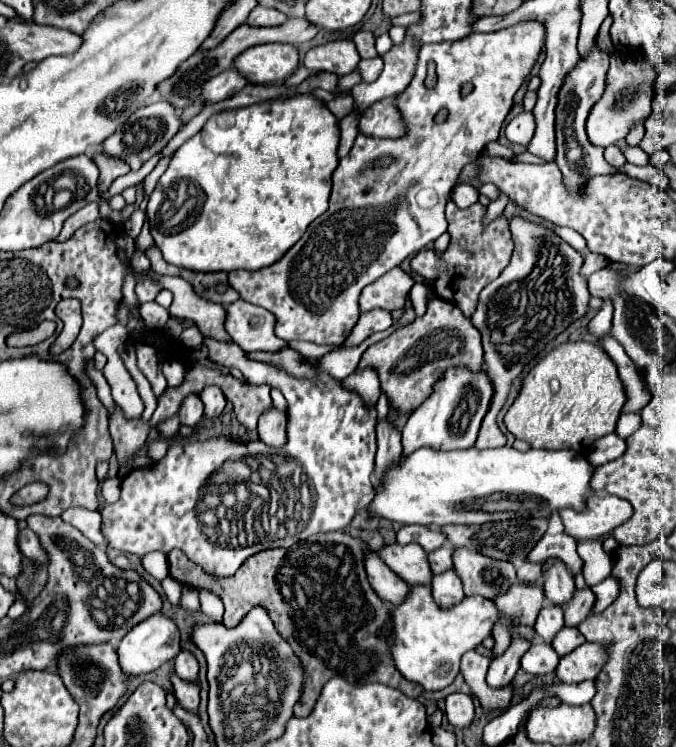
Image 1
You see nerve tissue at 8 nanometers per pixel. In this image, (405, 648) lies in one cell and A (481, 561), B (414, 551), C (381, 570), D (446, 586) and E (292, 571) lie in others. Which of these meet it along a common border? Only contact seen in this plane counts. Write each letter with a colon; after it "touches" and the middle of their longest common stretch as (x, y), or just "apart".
A: touches (480, 596)
B: touches (420, 584)
C: touches (403, 600)
D: touches (437, 602)
E: touches (392, 657)

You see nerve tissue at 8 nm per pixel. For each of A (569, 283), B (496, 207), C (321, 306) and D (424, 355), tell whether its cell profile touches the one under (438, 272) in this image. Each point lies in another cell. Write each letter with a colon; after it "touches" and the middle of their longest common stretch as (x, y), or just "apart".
A: touches (509, 260)
B: touches (491, 222)
C: touches (445, 216)
D: touches (455, 305)

